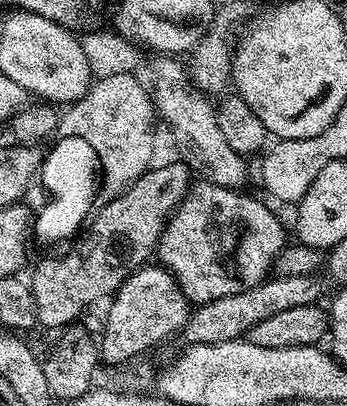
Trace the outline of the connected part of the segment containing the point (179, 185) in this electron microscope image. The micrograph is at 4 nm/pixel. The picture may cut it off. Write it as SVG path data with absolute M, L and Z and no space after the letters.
M183 162L149 168L128 187L123 196L107 201L104 209L91 217L86 228L88 233L84 232L65 256L42 261L30 275L34 306L38 306L37 321L48 328L63 330L79 321L76 319L95 300L103 296L111 297L127 276L145 267L155 253L162 230L188 193L188 175L190 169Z

